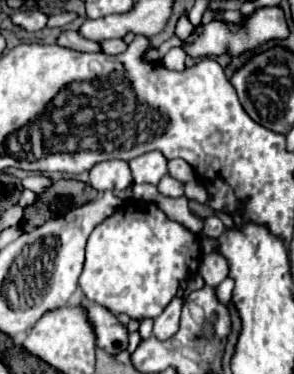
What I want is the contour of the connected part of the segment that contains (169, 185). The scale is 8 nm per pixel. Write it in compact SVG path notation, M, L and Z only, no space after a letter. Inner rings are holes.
M165 175L159 181L157 189L159 189L161 195L167 195L167 197L181 197L183 195L183 183L177 181L177 179L173 179L171 175Z

